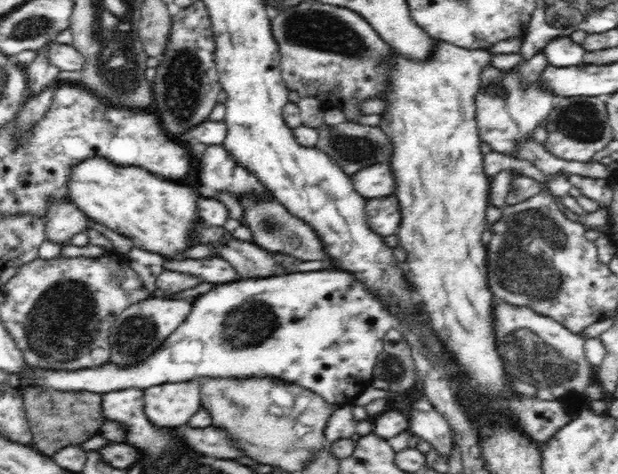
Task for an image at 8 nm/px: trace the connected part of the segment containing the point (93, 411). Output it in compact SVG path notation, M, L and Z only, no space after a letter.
M25 385L24 410L31 435L33 447L45 456L53 456L59 449L67 446L78 446L98 435L100 425L103 425L102 394L90 391L59 391L43 386Z

